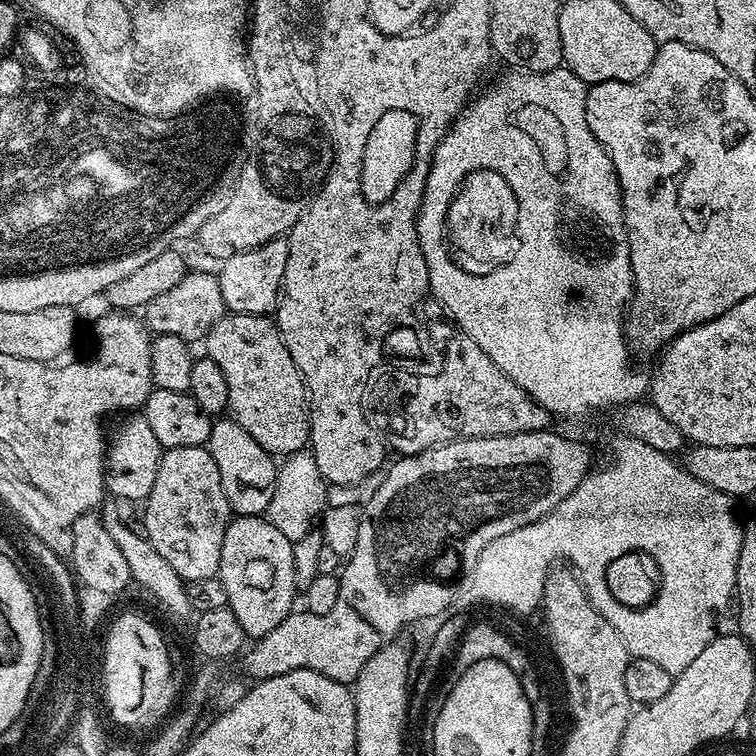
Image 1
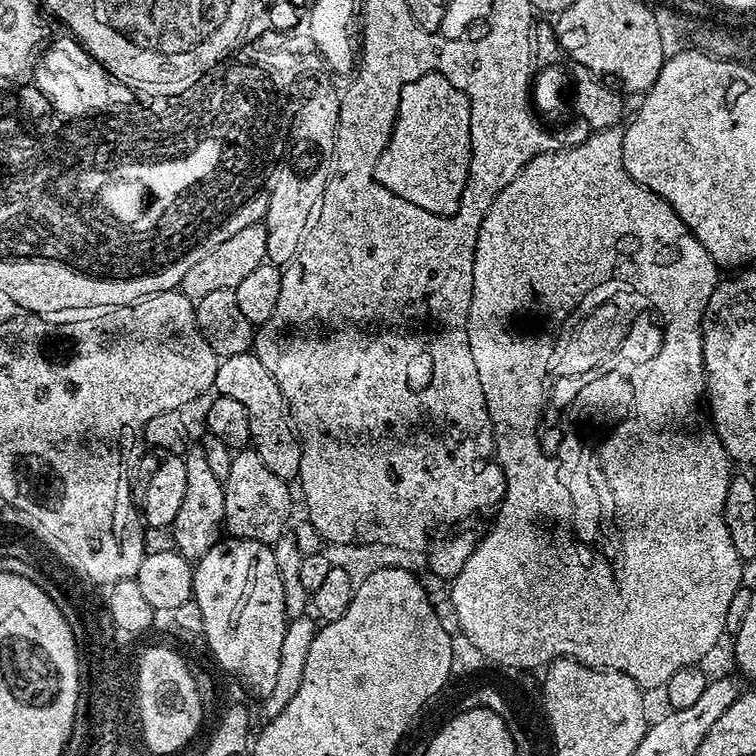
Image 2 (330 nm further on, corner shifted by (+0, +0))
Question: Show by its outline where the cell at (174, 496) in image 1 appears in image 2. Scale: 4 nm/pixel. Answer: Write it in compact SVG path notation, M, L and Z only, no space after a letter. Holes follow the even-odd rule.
M199 446L189 447L183 453L186 462L186 494L182 497L182 507L178 509L178 518L174 518L171 532L175 551L181 552L187 560L201 560L221 539L224 528L224 485L214 478L210 466L206 462L206 454L202 454Z

